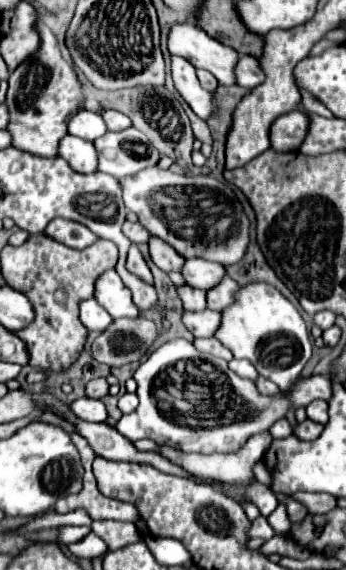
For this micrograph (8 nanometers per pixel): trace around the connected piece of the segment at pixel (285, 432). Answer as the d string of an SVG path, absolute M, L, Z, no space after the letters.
M280 419L280 421L276 421L276 423L272 425L270 435L276 437L276 439L284 439L284 437L292 435L292 427L290 427L290 423L288 423L286 419Z

